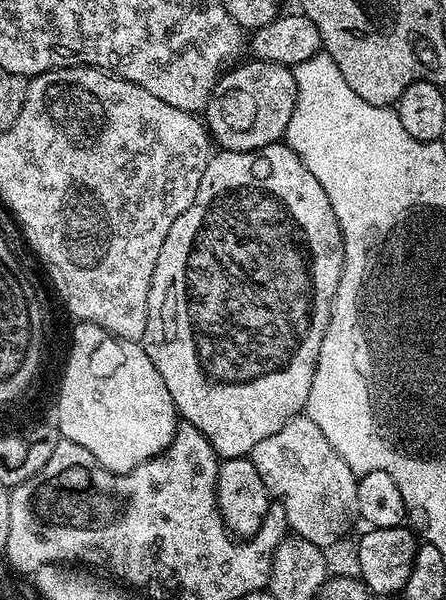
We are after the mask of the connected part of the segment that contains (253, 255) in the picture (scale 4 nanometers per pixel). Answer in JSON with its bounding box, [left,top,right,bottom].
[141,142,343,460]

